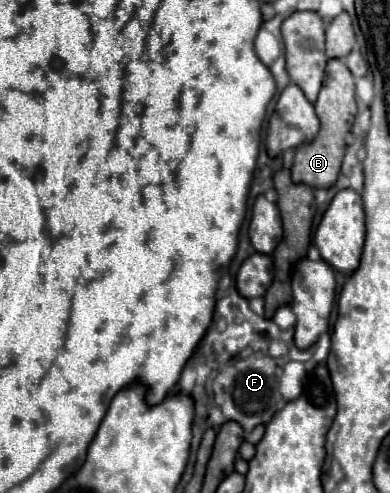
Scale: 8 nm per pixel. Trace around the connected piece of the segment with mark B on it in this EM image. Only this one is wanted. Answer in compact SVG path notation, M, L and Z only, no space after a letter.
M331 59L327 63L325 81L323 81L323 89L319 93L319 99L315 103L315 111L321 121L321 131L311 143L301 145L295 151L295 163L291 169L291 177L295 183L305 183L315 189L329 189L337 181L341 161L345 155L345 133L349 133L353 119L355 119L355 113L357 113L355 79L341 59Z

